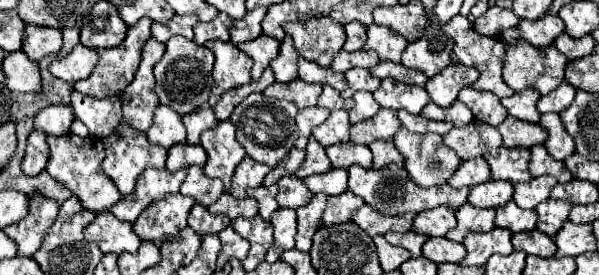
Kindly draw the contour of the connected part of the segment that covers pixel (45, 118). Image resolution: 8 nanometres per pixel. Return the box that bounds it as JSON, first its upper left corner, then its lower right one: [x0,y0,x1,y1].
[34,106,74,136]

